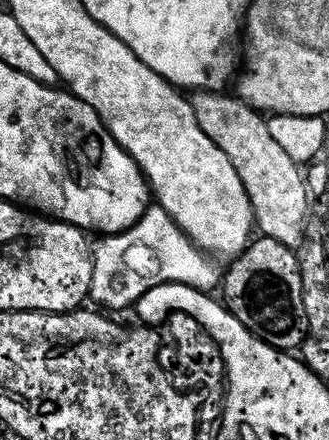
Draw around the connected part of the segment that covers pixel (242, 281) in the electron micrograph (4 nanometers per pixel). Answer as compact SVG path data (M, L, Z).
M259 236L251 240L249 247L239 257L229 262L230 270L227 273L225 270L224 280L220 285L221 296L230 313L236 315L236 319L240 319L240 323L244 323L244 327L248 327L252 335L283 351L297 350L306 340L308 331L308 315L304 311L304 287L298 259L299 254L284 247L284 243L276 243L276 239Z

